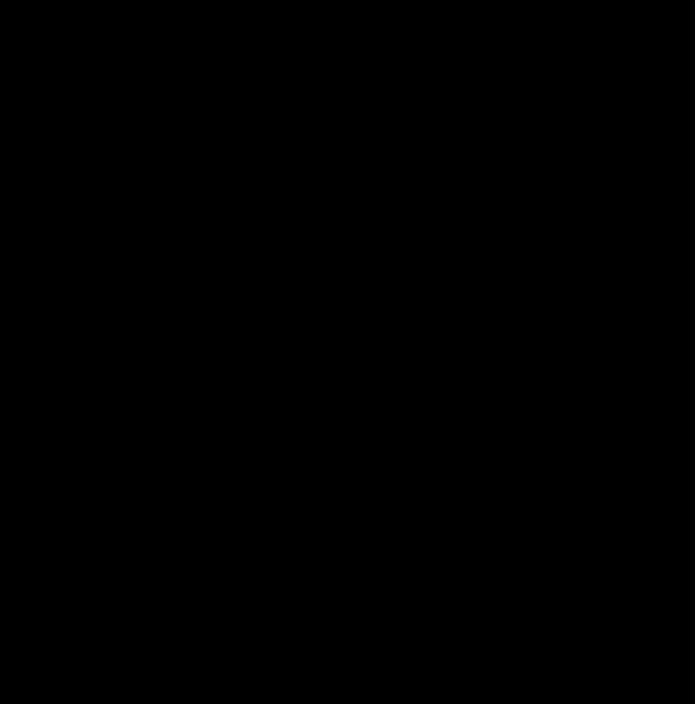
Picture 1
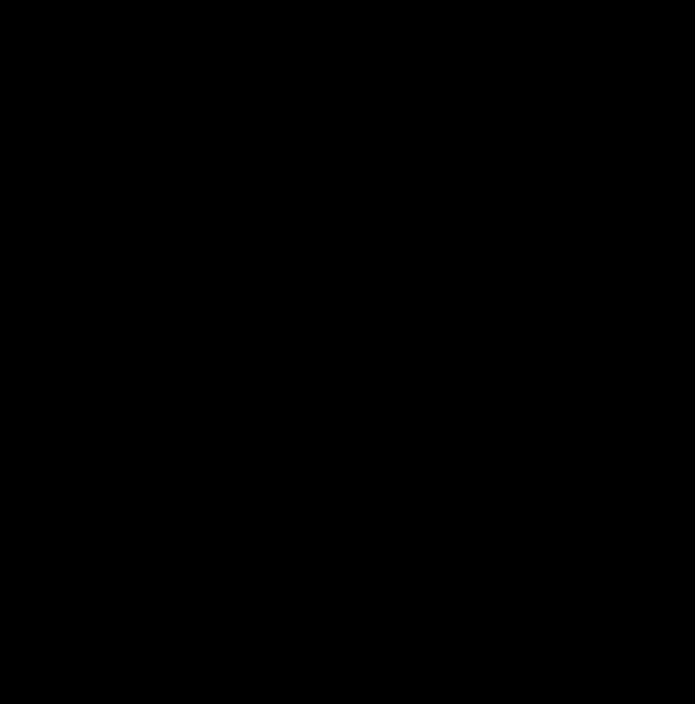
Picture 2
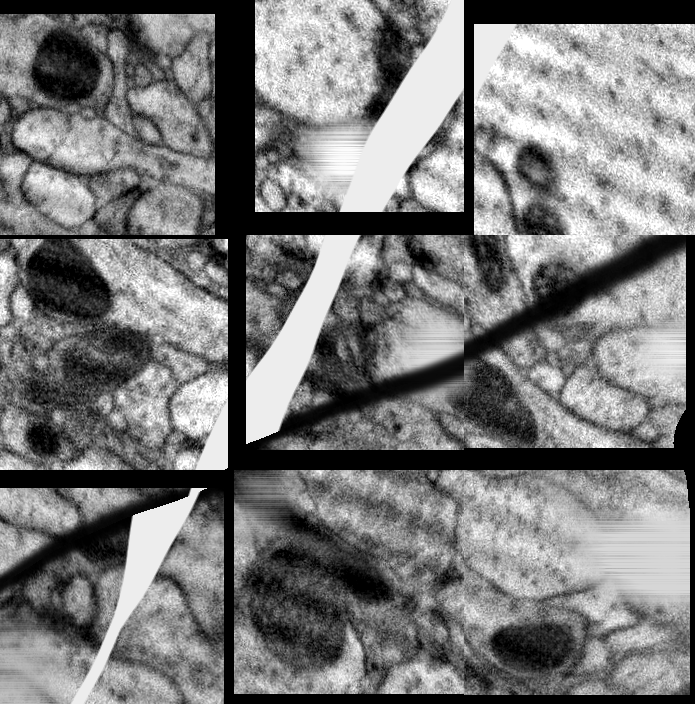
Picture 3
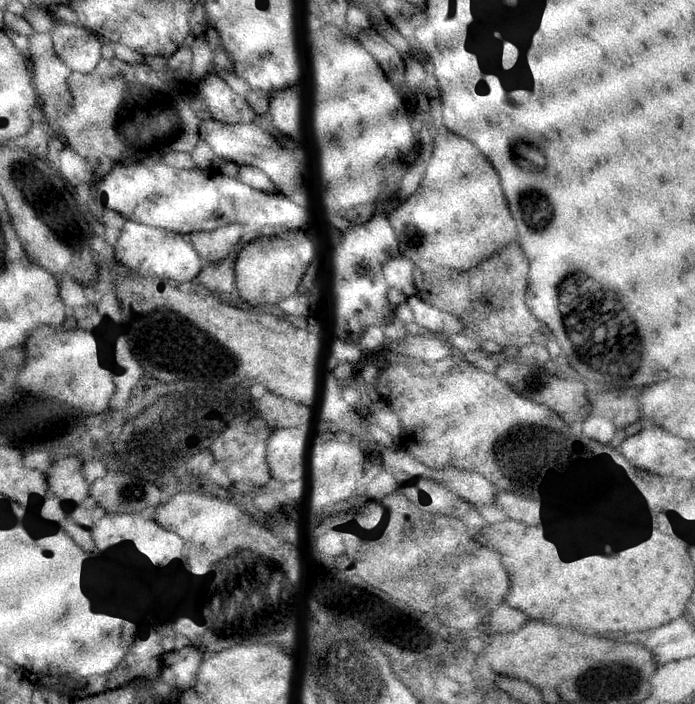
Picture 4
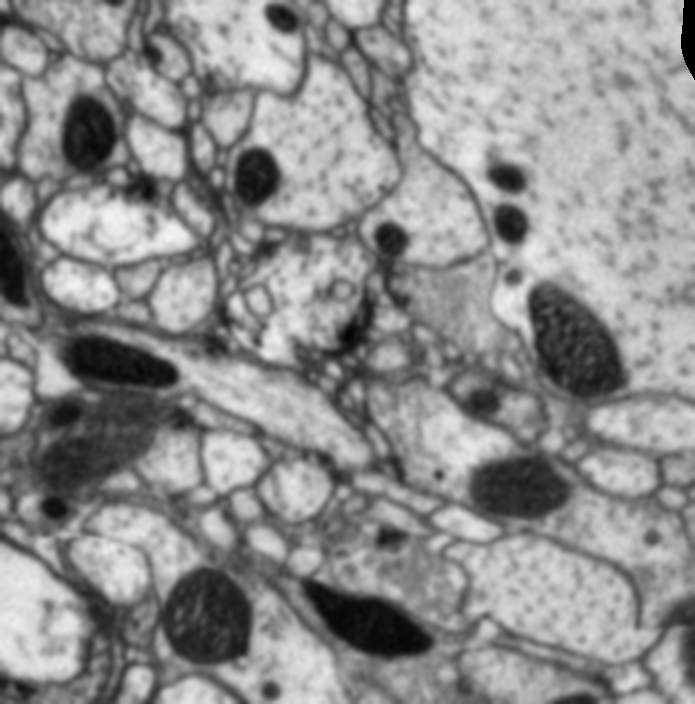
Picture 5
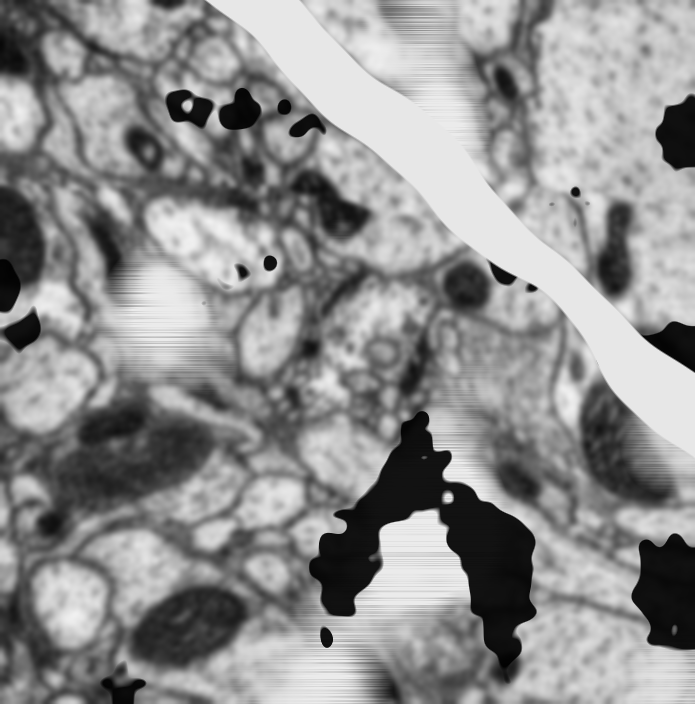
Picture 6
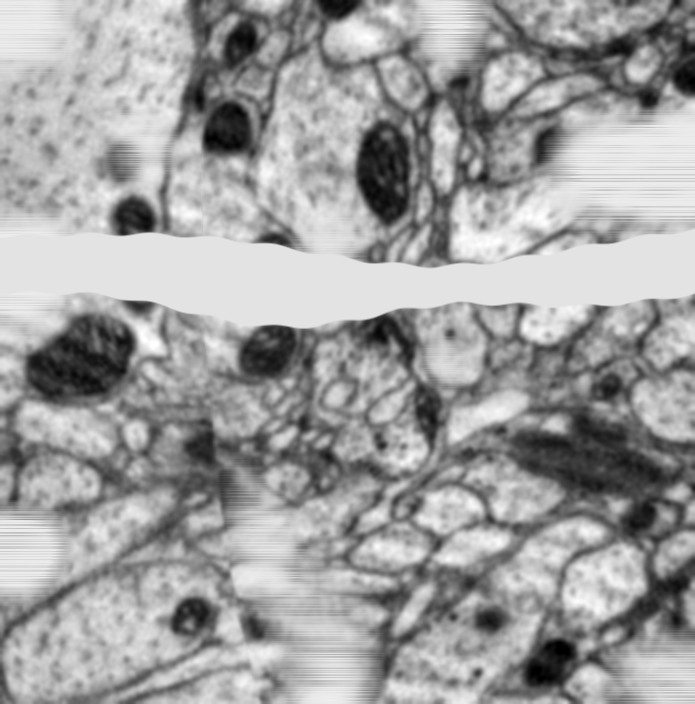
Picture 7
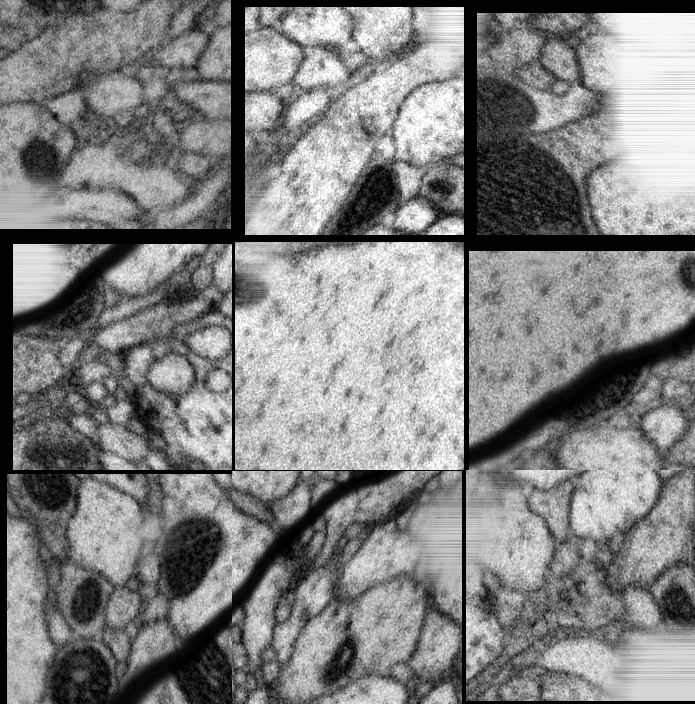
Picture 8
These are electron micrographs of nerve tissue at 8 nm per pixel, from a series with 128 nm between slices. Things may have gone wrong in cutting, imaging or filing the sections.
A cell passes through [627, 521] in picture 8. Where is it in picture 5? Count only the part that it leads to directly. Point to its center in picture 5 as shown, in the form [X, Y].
[85, 289]

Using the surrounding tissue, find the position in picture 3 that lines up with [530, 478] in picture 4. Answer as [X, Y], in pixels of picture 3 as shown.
[472, 421]

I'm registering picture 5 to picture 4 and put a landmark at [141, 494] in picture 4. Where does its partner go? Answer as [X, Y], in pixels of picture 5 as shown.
[78, 501]

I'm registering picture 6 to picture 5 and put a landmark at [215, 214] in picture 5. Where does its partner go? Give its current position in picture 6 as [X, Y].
[308, 237]

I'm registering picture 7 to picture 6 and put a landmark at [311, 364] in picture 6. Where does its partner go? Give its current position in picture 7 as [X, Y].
[410, 375]

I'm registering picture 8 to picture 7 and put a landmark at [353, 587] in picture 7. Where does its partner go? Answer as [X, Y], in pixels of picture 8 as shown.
[189, 93]

